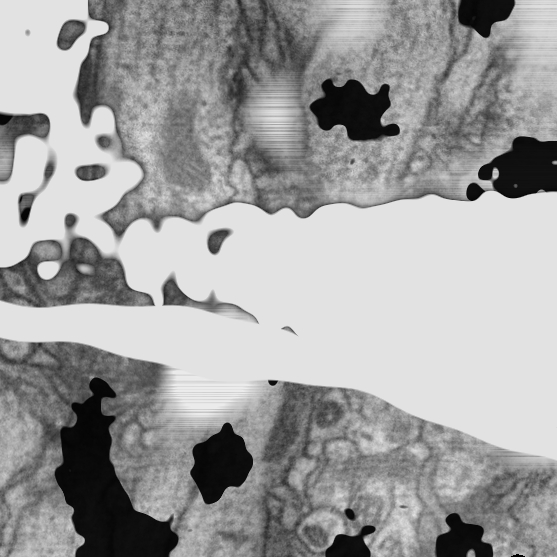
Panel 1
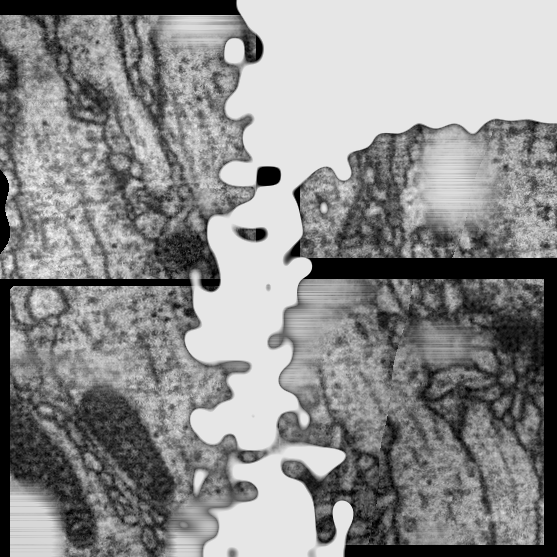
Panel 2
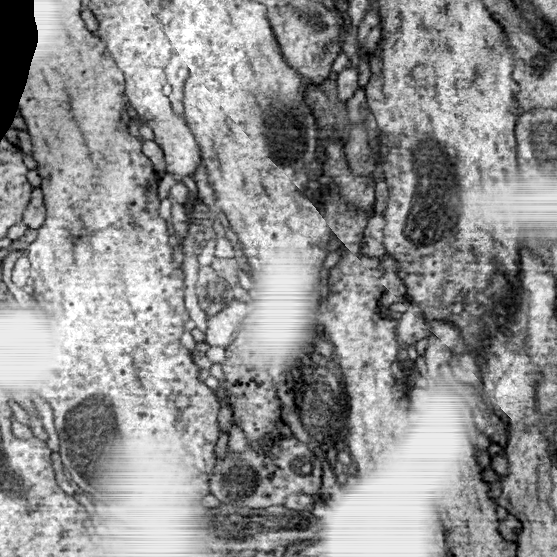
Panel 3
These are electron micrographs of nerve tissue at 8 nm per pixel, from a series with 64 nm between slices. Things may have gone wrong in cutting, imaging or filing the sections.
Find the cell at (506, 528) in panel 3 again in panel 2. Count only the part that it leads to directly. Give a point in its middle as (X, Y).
(527, 430)

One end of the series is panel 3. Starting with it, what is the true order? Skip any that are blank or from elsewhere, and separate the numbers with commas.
3, 1, 2

